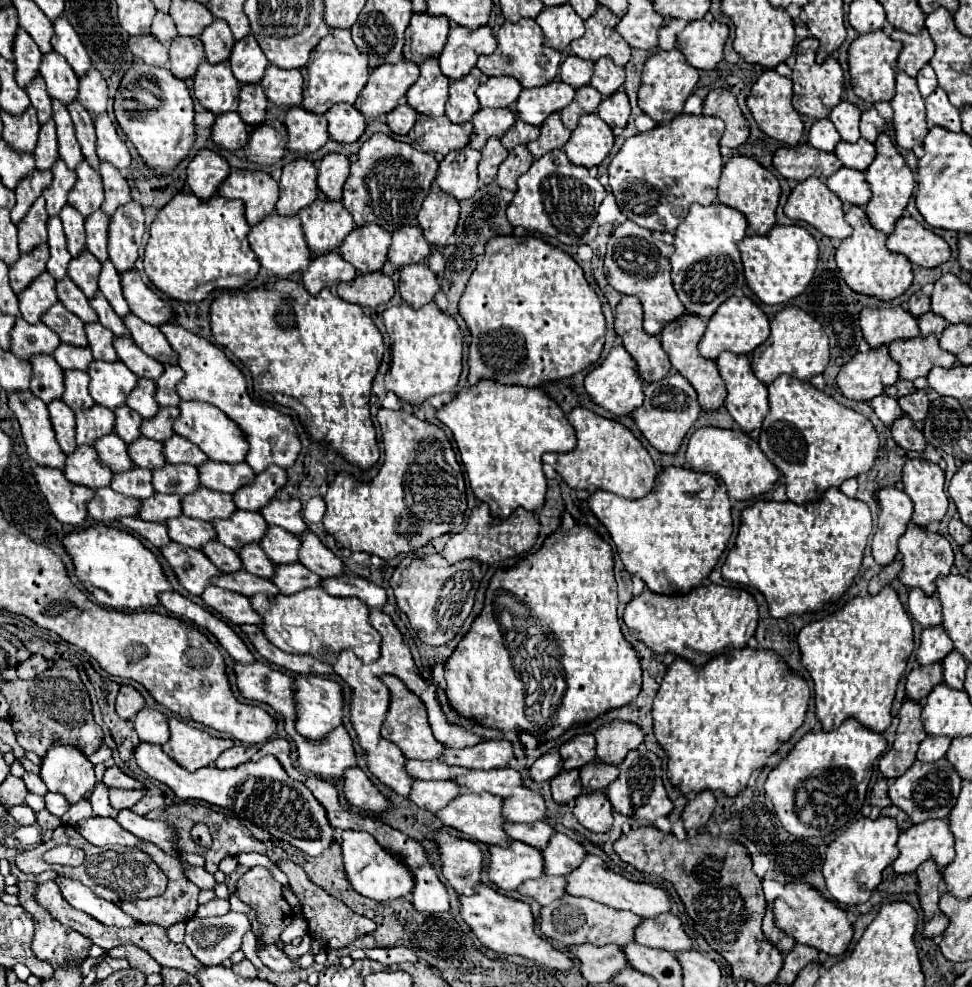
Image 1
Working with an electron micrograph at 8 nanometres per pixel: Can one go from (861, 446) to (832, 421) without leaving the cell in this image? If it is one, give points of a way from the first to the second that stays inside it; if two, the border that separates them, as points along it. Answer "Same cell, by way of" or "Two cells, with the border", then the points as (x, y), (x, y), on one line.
Same cell, by way of (855, 438)

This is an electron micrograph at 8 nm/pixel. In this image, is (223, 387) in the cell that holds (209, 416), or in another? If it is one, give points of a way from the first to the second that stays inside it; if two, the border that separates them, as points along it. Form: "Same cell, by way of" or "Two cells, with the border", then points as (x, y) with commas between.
Two cells, with the border (181, 399), (185, 401), (199, 400), (203, 403), (211, 404), (222, 410), (232, 422), (235, 422), (248, 441), (248, 453), (246, 454), (245, 461)

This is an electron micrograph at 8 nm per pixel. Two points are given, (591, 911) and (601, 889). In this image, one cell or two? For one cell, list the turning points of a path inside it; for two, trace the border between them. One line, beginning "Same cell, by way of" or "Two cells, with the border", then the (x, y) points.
Two cells, with the border (565, 894), (586, 897), (587, 899), (594, 900), (594, 902), (599, 902), (618, 910), (633, 912), (642, 918)

